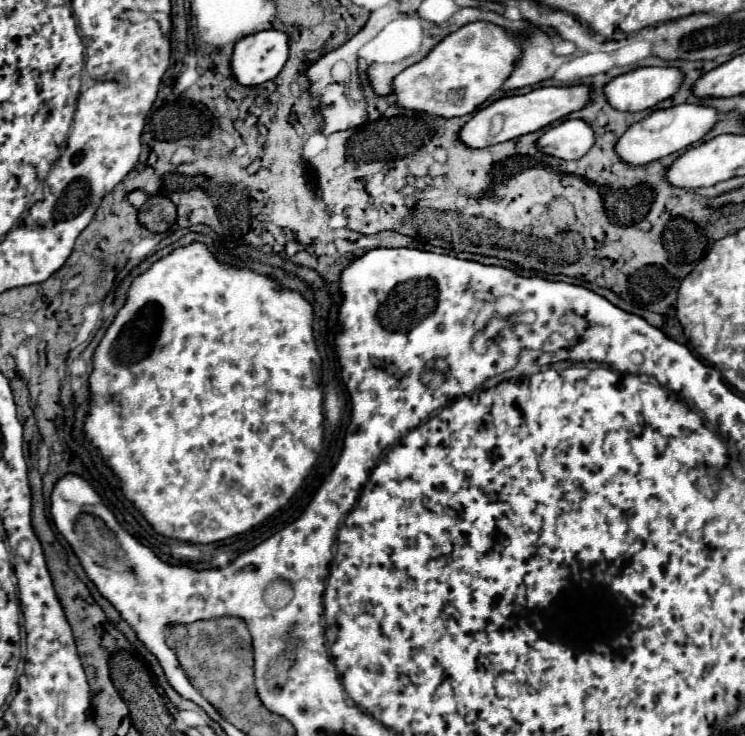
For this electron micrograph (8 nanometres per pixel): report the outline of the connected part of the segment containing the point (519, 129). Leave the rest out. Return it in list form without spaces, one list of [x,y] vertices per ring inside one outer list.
[[[571,85],[571,87],[539,87],[525,95],[513,95],[503,97],[491,103],[485,109],[479,109],[475,117],[461,129],[461,141],[469,147],[489,147],[495,143],[503,143],[515,137],[521,137],[525,133],[539,131],[557,119],[567,117],[569,113],[575,113],[583,109],[591,101],[593,87],[591,85]]]

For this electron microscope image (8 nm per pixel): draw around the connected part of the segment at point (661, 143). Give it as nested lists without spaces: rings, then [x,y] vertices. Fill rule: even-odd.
[[[683,103],[675,105],[669,109],[657,109],[649,113],[643,121],[635,123],[629,127],[629,131],[617,141],[615,151],[621,157],[621,161],[631,163],[631,165],[645,165],[655,159],[667,157],[675,151],[683,151],[689,145],[701,141],[719,121],[719,111],[715,107],[707,105],[693,105],[693,103]]]

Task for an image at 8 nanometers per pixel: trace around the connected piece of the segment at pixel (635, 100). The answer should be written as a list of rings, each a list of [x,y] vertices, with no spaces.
[[[641,67],[607,83],[605,95],[609,103],[619,111],[643,111],[673,97],[679,91],[683,79],[685,79],[685,73],[677,67]]]

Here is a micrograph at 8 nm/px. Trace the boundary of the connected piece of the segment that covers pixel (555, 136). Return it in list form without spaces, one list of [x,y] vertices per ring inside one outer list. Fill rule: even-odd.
[[[567,119],[557,127],[551,127],[537,147],[559,159],[581,159],[595,145],[595,131],[583,119]]]

